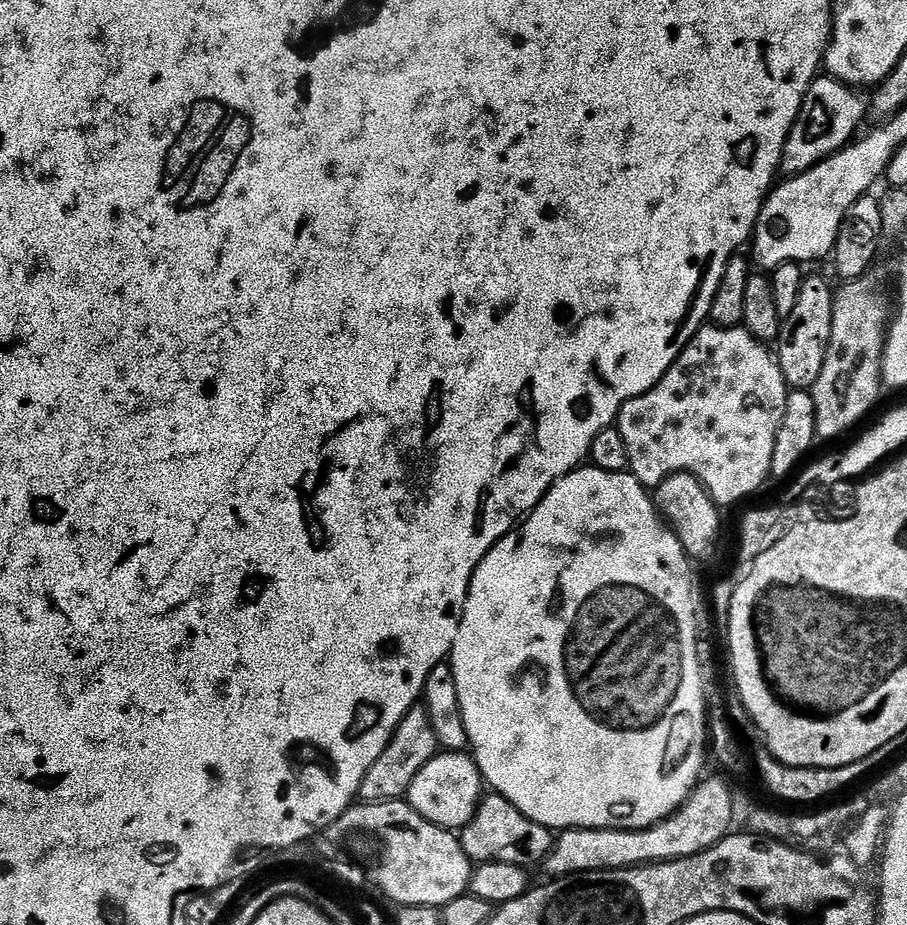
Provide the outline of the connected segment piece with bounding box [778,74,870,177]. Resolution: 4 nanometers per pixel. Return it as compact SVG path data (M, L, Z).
M827 74L817 75L804 95L800 113L792 123L791 130L780 154L779 171L785 177L805 172L827 156L833 156L841 148L845 148L857 135L856 126L864 114L869 113L870 104L863 96L863 91L846 85Z

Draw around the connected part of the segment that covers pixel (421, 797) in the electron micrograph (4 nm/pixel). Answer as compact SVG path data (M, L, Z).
M441 751L440 756L425 759L409 784L406 799L422 818L434 822L440 828L461 830L471 822L482 799L480 767L471 755L464 752Z

